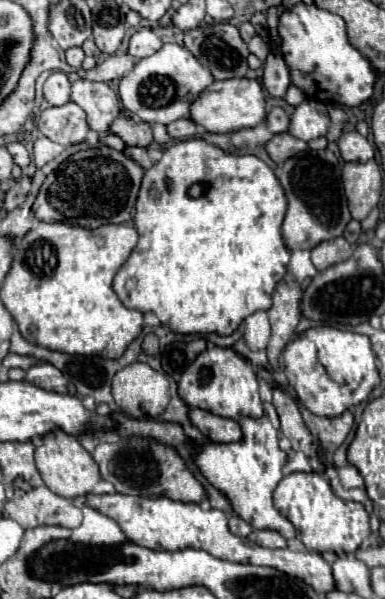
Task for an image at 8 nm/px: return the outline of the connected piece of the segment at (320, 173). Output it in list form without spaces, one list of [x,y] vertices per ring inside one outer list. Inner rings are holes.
[[[305,150],[283,162],[279,172],[279,184],[285,190],[289,208],[283,220],[285,246],[293,250],[311,250],[319,242],[337,238],[343,234],[351,220],[347,200],[341,186],[341,164],[331,150]]]

